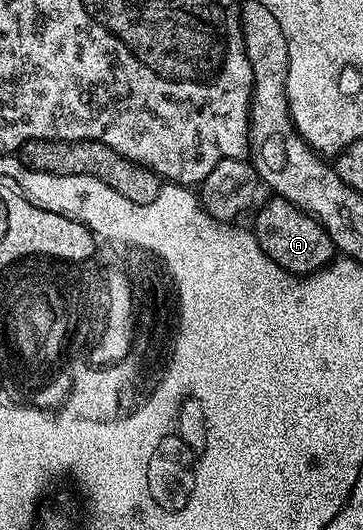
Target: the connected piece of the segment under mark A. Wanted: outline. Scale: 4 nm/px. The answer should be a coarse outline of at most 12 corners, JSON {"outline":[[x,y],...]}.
{"outline":[[279,197],[255,212],[258,245],[295,275],[337,254],[326,229]]}

